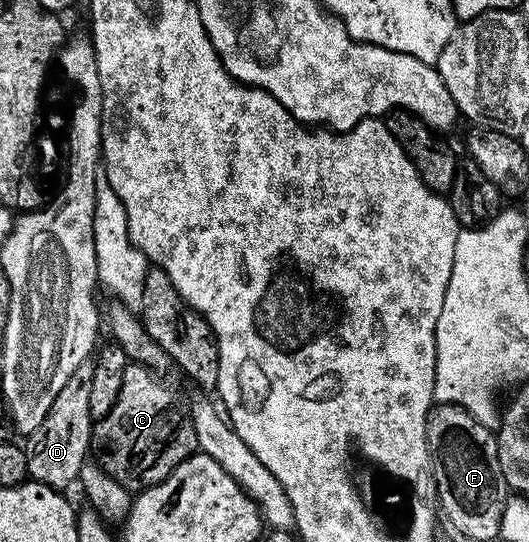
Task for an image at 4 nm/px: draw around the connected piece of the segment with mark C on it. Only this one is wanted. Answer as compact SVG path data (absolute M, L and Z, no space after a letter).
M128 363L121 378L121 394L105 418L94 421L90 455L111 478L117 478L132 494L157 486L181 462L196 455L199 443L188 405L154 371Z

